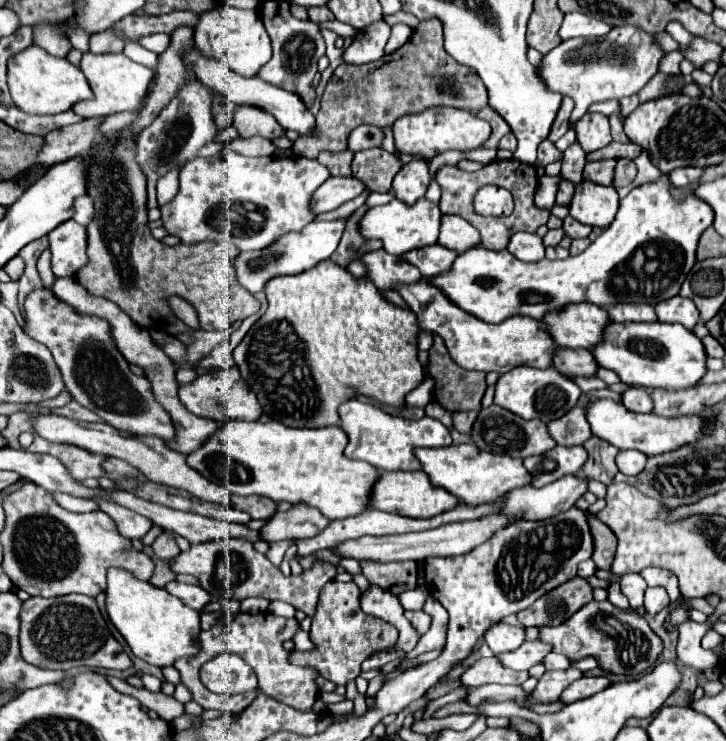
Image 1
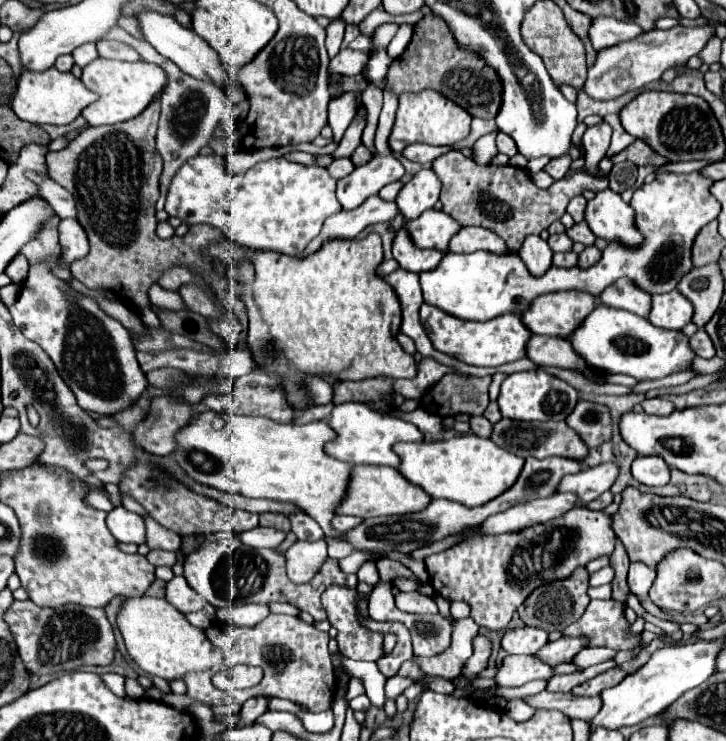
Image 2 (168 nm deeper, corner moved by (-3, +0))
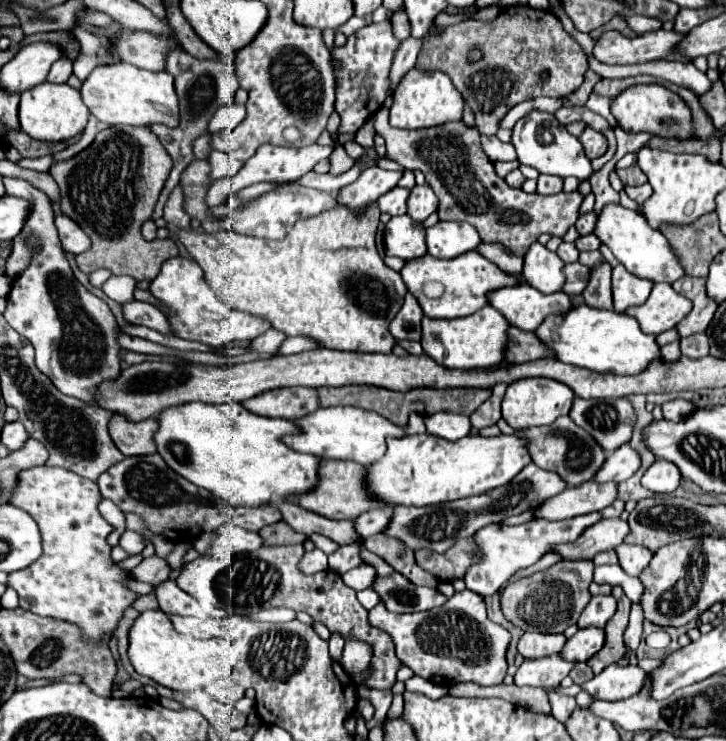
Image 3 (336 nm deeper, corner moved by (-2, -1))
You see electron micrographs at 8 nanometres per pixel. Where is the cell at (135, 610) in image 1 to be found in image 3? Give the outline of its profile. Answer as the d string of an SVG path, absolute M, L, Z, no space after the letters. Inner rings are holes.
M144 611L130 629L130 661L140 675L154 679L158 685L168 687L172 691L190 693L196 689L204 689L214 681L216 671L230 671L234 665L234 655L230 643L210 643L224 639L196 639L174 631L170 619L162 611Z

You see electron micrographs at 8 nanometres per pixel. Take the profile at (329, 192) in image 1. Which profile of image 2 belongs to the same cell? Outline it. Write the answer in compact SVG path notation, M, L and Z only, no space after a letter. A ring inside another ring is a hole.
M385 92L385 102L383 102L383 110L379 114L379 124L377 124L377 132L375 132L374 145L377 150L376 156L373 160L361 168L355 168L349 176L337 180L337 200L343 206L343 210L353 210L359 204L363 204L369 196L377 194L385 184L399 180L405 170L403 164L395 158L395 154L389 148L389 136L391 136L391 128L393 128L393 120L395 120L395 110L397 110L397 98L389 92Z

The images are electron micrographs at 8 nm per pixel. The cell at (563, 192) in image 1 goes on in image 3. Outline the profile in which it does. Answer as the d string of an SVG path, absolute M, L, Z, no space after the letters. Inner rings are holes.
M586 213L586 215L580 215L578 221L576 221L576 229L580 235L590 235L594 233L594 225L596 225L596 213Z

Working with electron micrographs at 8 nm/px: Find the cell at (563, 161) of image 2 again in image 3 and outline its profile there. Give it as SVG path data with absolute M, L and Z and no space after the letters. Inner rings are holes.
M540 175L536 191L540 195L556 195L562 191L562 179L554 177L554 175Z

